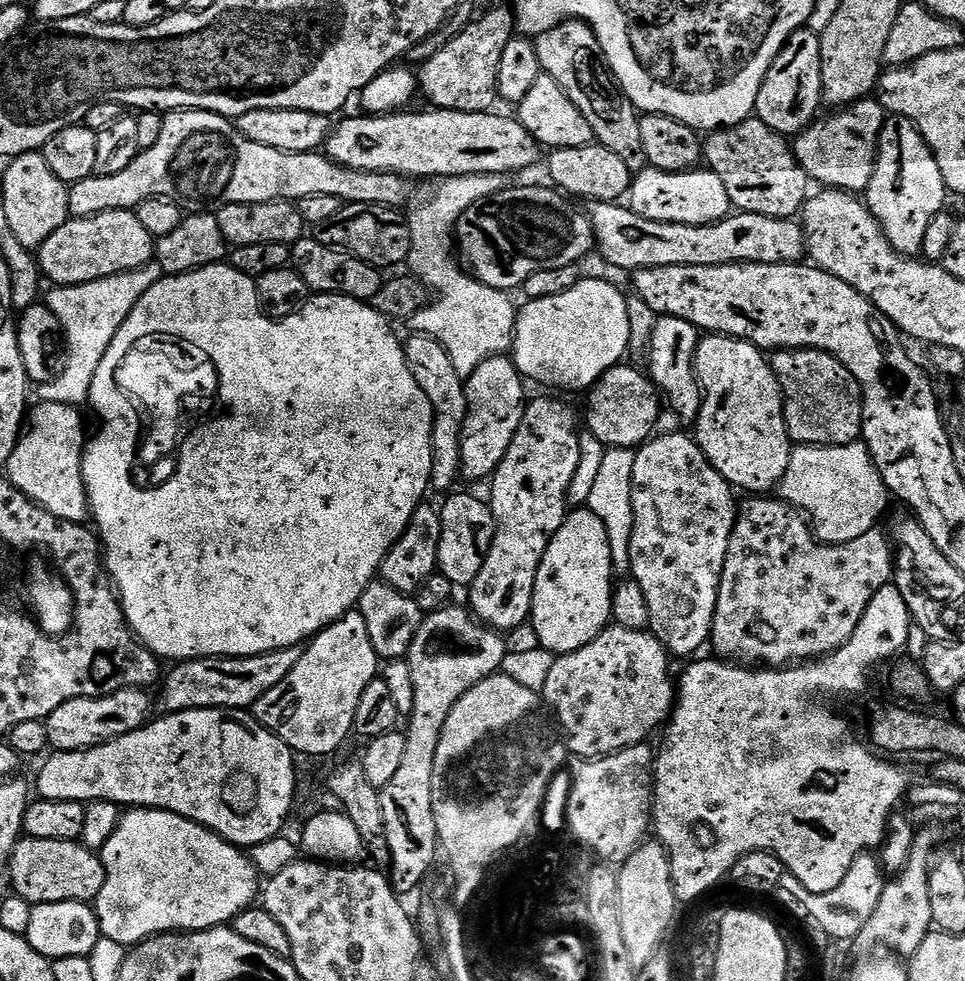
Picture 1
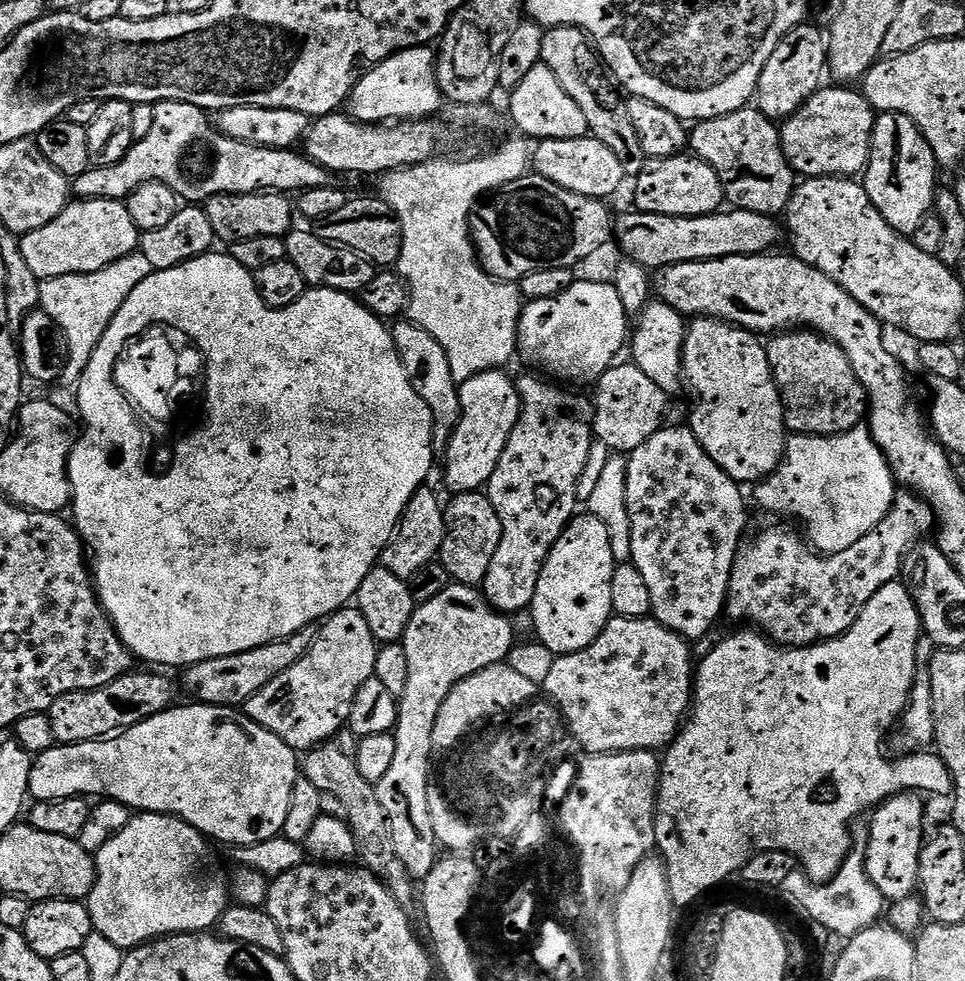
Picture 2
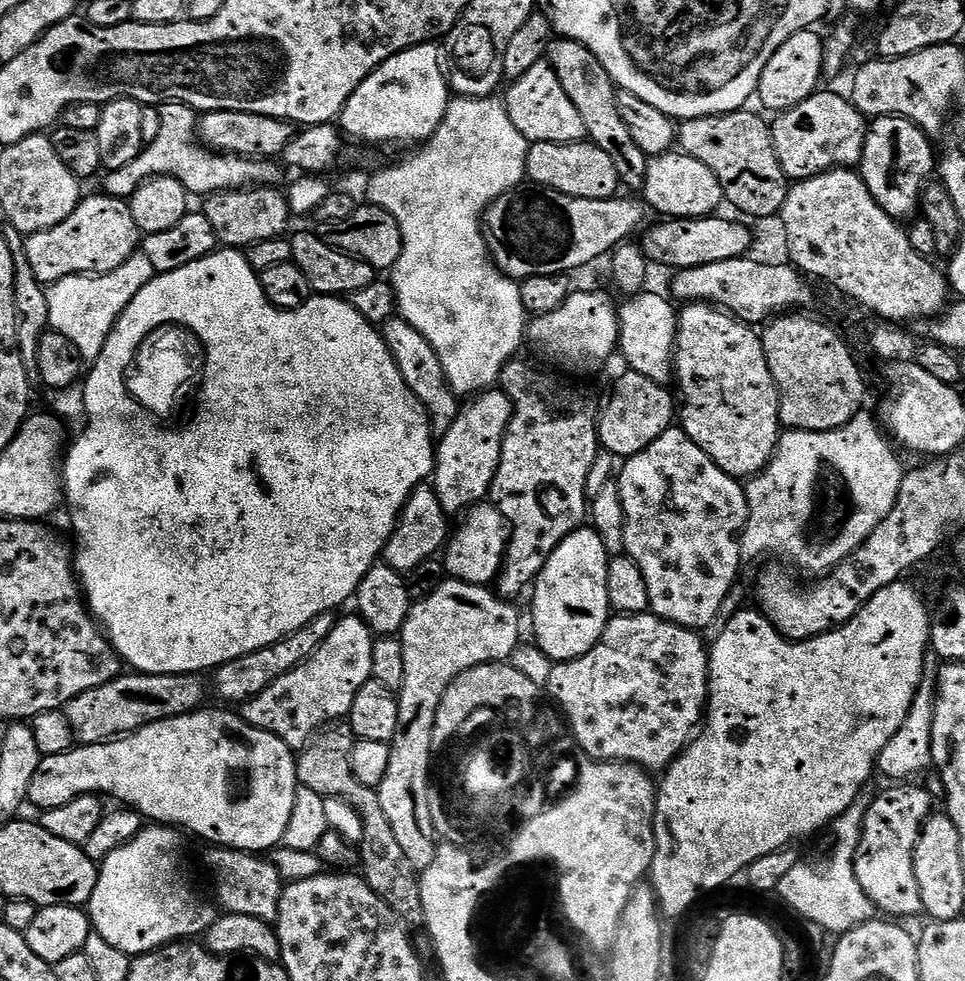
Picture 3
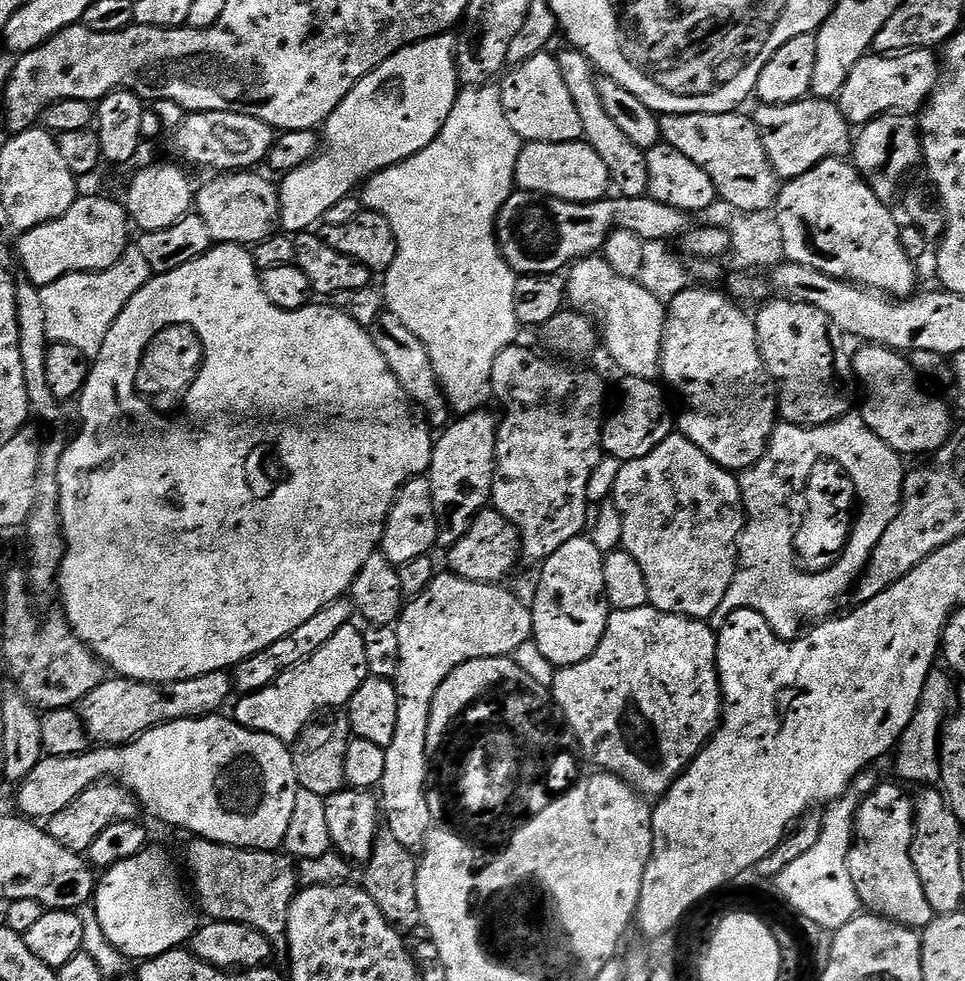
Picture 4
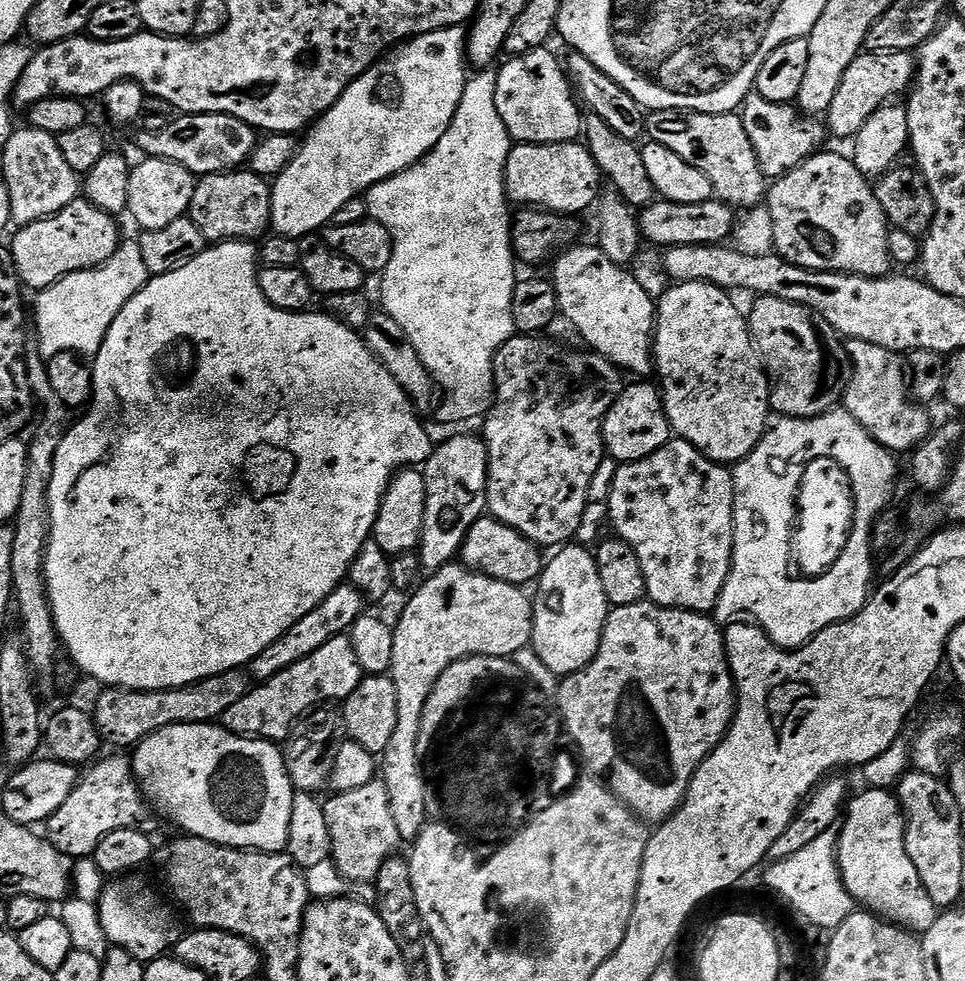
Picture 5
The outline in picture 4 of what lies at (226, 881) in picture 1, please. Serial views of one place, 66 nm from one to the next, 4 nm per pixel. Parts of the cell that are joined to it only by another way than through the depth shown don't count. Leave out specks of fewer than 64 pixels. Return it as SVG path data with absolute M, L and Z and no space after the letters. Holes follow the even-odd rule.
M143 848L132 858L110 866L101 876L94 888L98 926L129 961L153 960L191 941L198 927L198 912L190 896L188 901L171 858L162 849Z

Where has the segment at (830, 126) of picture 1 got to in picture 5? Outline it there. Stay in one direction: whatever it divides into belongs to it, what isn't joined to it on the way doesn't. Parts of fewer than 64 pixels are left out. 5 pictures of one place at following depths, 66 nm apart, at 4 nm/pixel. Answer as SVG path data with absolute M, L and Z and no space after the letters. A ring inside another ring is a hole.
M755 90L748 93L738 109L738 115L742 126L746 126L750 146L754 146L754 154L758 156L758 166L769 181L785 176L825 147L826 128L819 119L801 114L792 104L770 102Z

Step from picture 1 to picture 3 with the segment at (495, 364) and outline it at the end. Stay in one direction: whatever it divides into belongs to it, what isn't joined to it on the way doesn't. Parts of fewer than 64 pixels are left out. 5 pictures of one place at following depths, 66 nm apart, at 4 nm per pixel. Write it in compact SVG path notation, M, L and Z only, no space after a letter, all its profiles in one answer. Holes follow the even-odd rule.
M489 390L479 393L475 398L469 399L468 404L459 409L444 436L439 437L435 445L436 467L430 477L430 483L436 489L438 502L442 506L445 514L463 513L465 510L489 499L492 491L492 483L496 477L496 471L500 465L500 455L502 454L502 442L508 429L508 423L512 417L512 399L502 390Z

